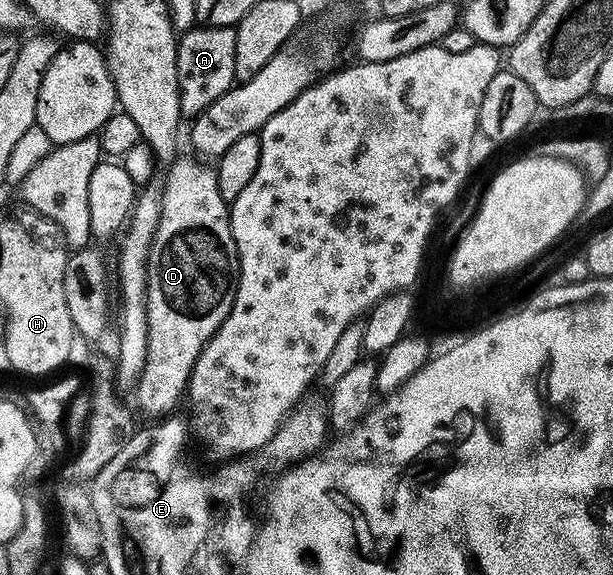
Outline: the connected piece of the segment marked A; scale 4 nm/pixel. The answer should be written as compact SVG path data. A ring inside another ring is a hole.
M193 26L178 40L177 75L183 118L193 119L203 113L220 95L235 84L236 33L233 26Z

